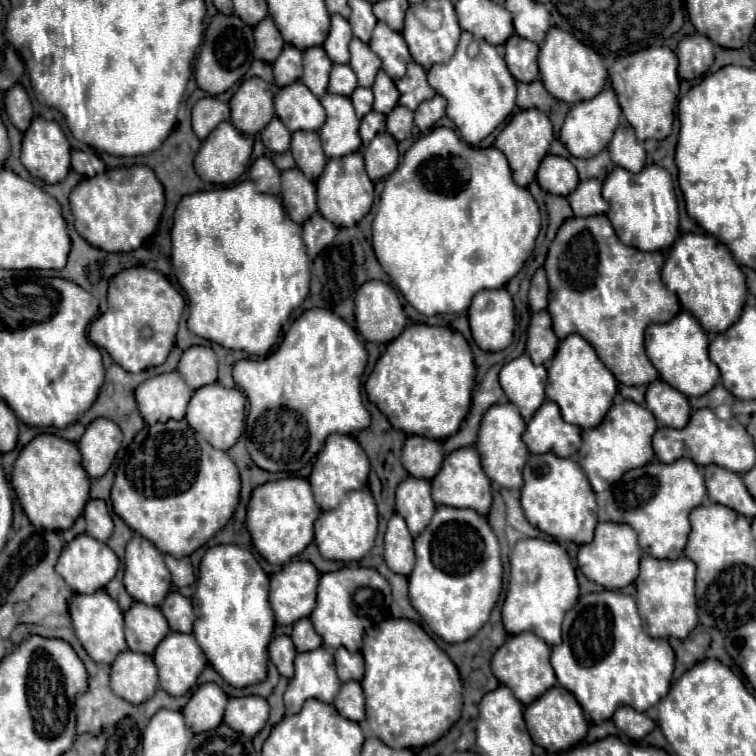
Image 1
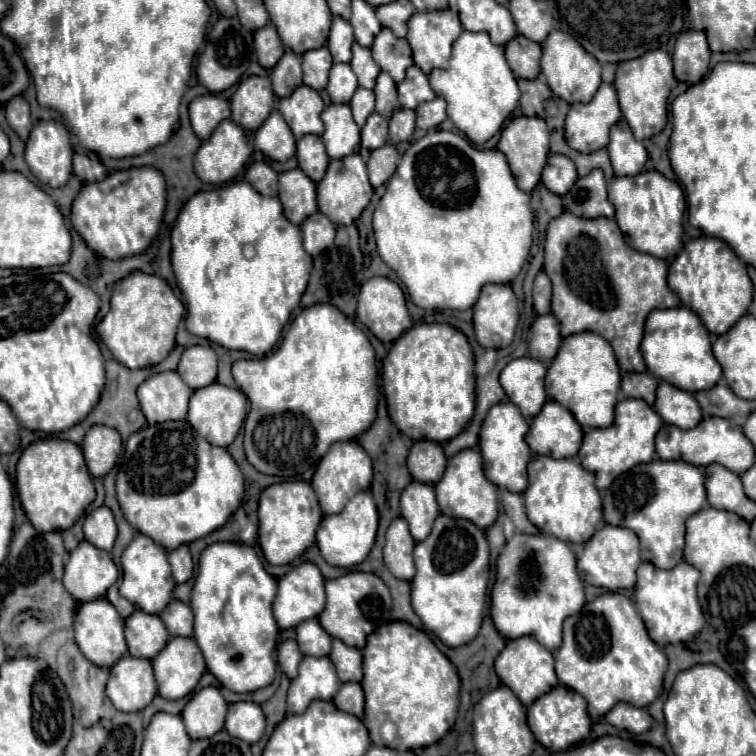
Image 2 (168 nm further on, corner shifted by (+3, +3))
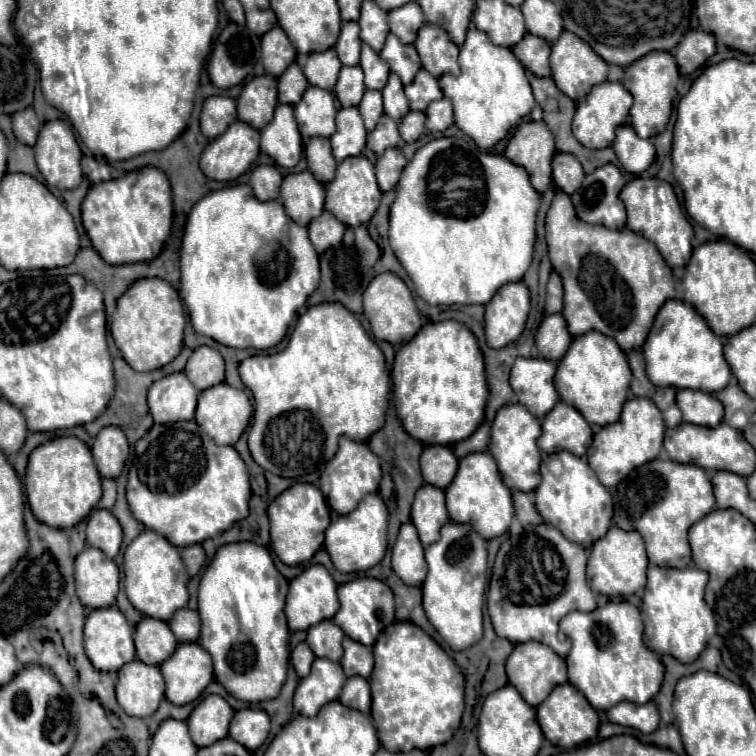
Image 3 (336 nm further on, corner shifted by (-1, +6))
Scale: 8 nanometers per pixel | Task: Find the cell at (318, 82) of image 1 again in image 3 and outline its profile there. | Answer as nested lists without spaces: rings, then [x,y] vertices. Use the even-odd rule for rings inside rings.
[[[335,49],[311,53],[303,65],[303,73],[307,75],[309,85],[323,87],[329,91],[335,87],[339,71],[341,71],[341,63],[339,57],[335,55]]]

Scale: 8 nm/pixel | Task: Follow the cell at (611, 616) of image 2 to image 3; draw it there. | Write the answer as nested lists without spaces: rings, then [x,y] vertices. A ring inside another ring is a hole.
[[[609,601],[591,613],[571,611],[559,623],[559,635],[571,641],[567,655],[569,683],[575,685],[597,711],[607,711],[615,703],[647,703],[663,681],[665,667],[657,653],[643,645],[643,621],[635,605]]]

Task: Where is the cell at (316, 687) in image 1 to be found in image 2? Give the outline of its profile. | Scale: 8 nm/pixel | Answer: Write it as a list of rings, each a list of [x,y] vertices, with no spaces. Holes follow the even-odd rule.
[[[305,656],[299,664],[297,678],[291,680],[287,692],[287,712],[301,714],[311,700],[333,700],[341,682],[335,674],[335,666],[327,656]]]

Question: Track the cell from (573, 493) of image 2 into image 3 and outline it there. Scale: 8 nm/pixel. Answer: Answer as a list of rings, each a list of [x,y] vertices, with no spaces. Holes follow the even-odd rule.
[[[569,451],[555,453],[542,464],[541,477],[541,485],[535,489],[535,507],[545,523],[557,527],[567,539],[583,543],[585,547],[591,547],[607,533],[613,517],[613,501],[585,457],[577,457]]]

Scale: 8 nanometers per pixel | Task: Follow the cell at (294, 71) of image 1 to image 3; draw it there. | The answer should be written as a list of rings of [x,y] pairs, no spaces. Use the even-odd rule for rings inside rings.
[[[293,63],[287,67],[287,71],[279,77],[279,103],[295,105],[303,97],[303,91],[307,89],[307,79],[303,75],[303,69],[299,63]]]

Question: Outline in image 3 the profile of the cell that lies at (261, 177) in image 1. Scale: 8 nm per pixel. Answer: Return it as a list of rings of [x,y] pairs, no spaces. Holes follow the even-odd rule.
[[[259,165],[253,169],[249,185],[257,199],[279,199],[281,181],[283,177],[275,165]]]

